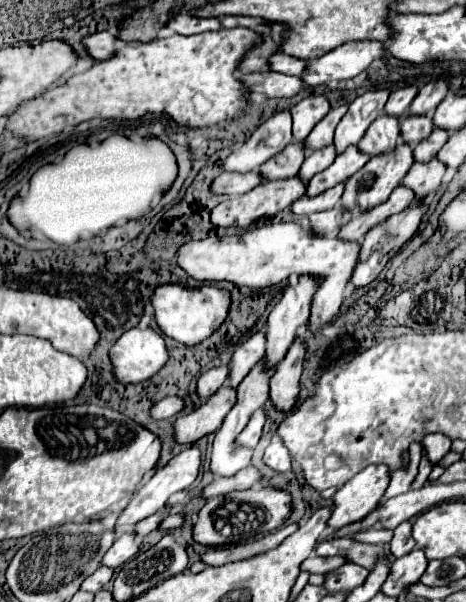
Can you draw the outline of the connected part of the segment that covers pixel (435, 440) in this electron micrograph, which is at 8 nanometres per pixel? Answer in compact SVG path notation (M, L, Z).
M430 433L428 437L424 437L422 441L426 453L428 453L428 459L436 465L448 451L450 451L450 437L444 437L444 433Z

